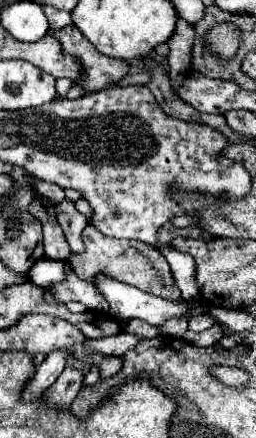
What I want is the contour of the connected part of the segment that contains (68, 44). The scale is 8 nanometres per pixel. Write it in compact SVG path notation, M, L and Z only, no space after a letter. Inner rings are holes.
M75 25L57 29L51 35L59 39L63 53L77 59L79 65L83 65L81 77L75 83L83 87L85 95L113 87L117 81L121 81L129 73L127 61L105 57L101 51L95 49L91 41L87 41L87 37Z

